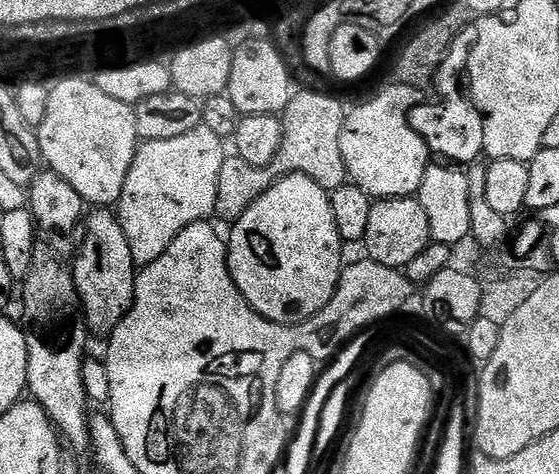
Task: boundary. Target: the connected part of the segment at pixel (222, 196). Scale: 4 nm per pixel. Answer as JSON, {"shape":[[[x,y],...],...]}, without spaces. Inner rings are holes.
{"shape":[[[299,93],[292,96],[289,107],[281,115],[283,138],[281,147],[273,163],[265,167],[253,167],[245,163],[238,155],[224,156],[221,163],[221,176],[217,178],[217,203],[215,217],[218,220],[233,223],[249,211],[251,204],[269,187],[273,187],[283,177],[291,173],[300,173],[325,190],[333,190],[348,184],[349,178],[345,159],[341,159],[341,131],[345,108],[335,97],[327,93]]]}

